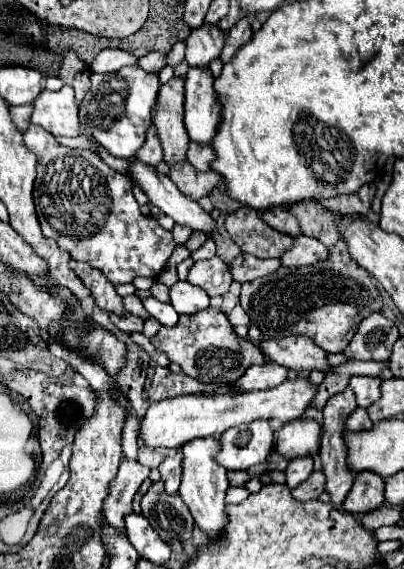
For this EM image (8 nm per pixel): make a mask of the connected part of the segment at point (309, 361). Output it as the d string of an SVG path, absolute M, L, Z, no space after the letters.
M304 335L266 337L258 343L258 347L270 361L292 371L322 369L326 373L330 369L330 365L326 363L326 351Z

